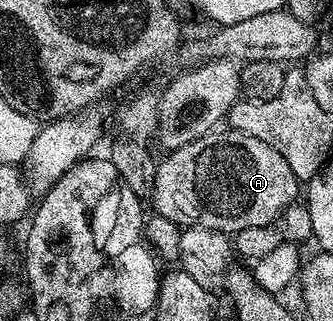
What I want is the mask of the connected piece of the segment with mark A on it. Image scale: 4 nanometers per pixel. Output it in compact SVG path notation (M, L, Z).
M212 131L203 138L180 149L172 149L167 158L155 167L155 182L149 194L149 202L158 216L169 219L180 227L199 226L215 229L219 233L234 235L249 227L265 227L273 223L290 205L296 204L301 193L301 182L289 171L289 163L261 139L253 139L244 133Z

